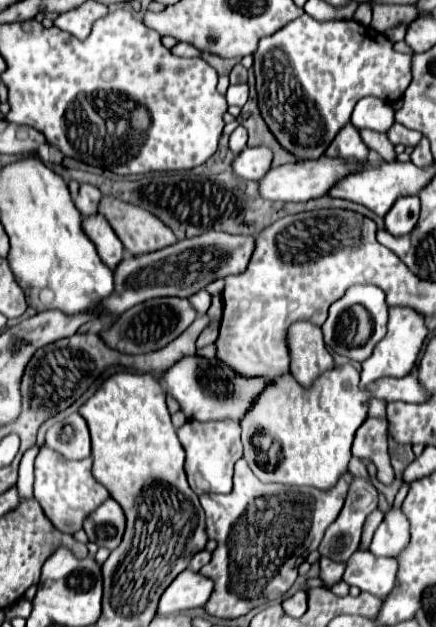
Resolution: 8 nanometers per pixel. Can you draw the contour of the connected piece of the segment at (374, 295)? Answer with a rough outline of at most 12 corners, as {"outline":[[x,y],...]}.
{"outline":[[354,285],[330,307],[324,343],[352,361],[386,335],[376,285]]}

